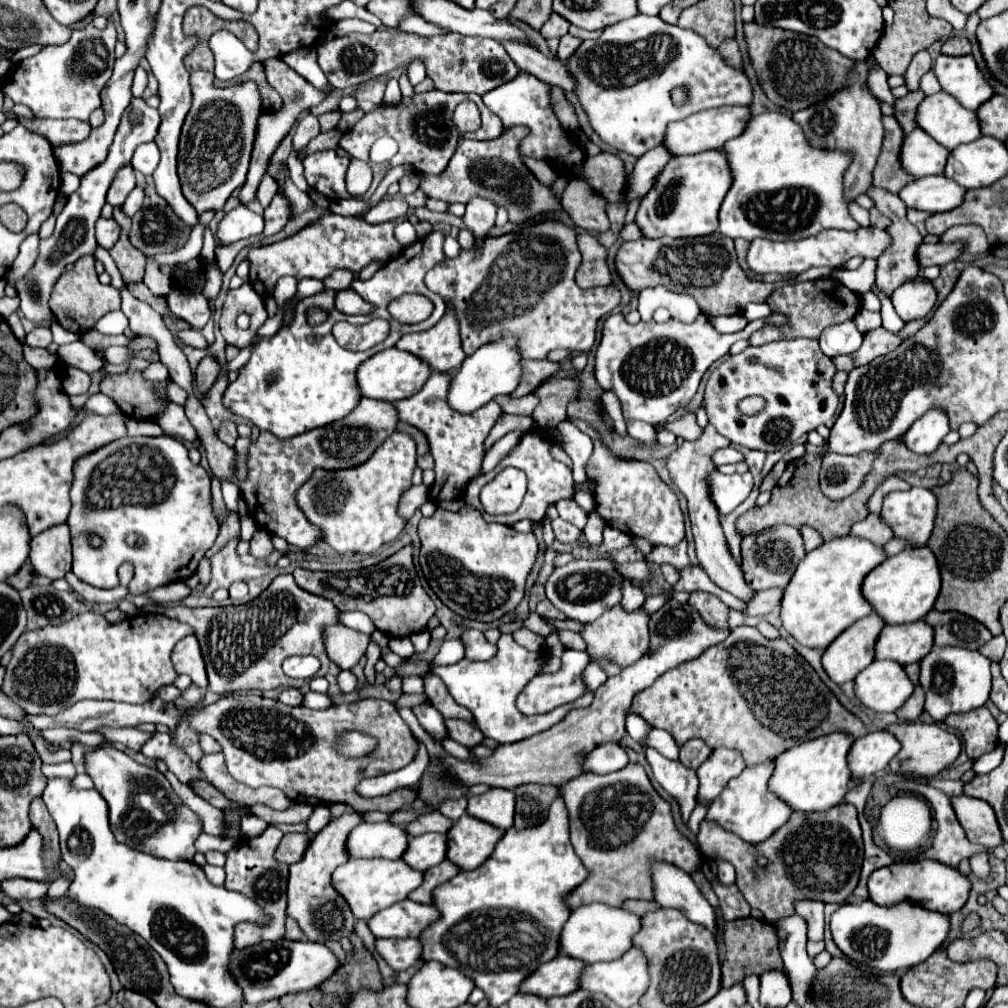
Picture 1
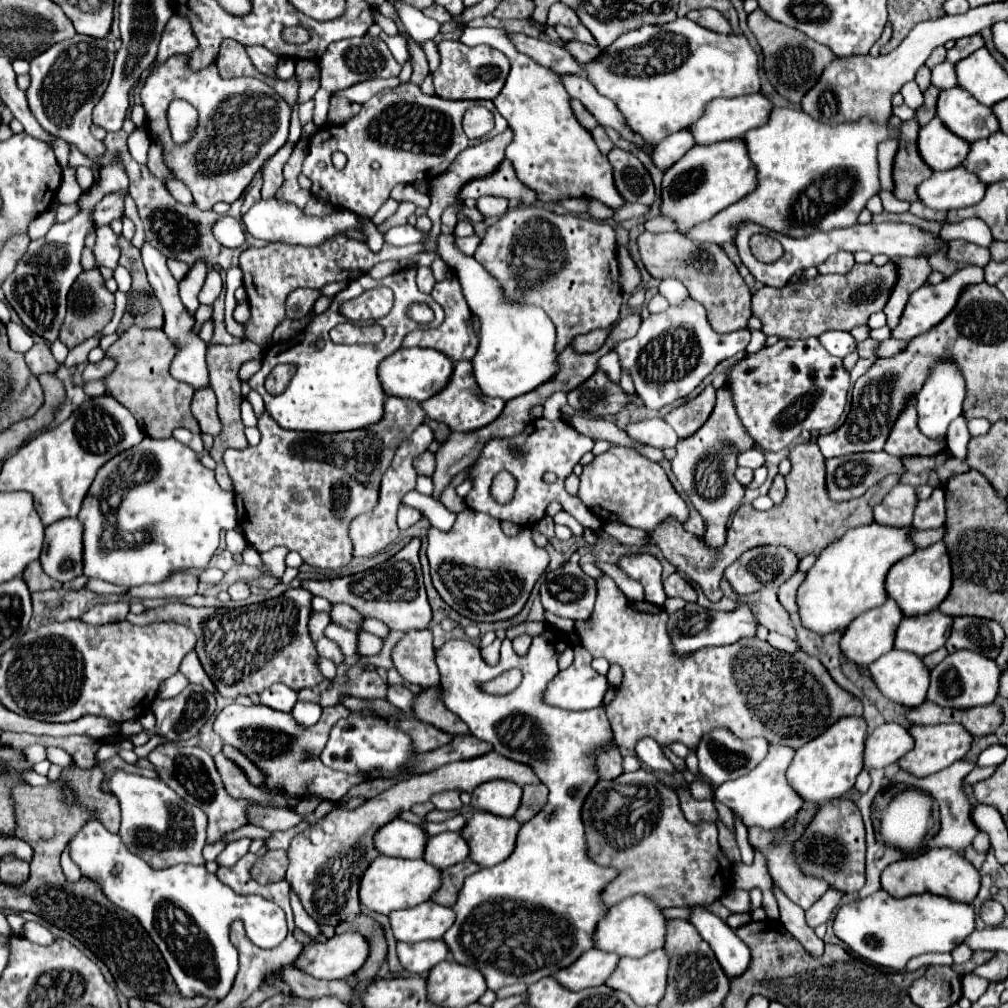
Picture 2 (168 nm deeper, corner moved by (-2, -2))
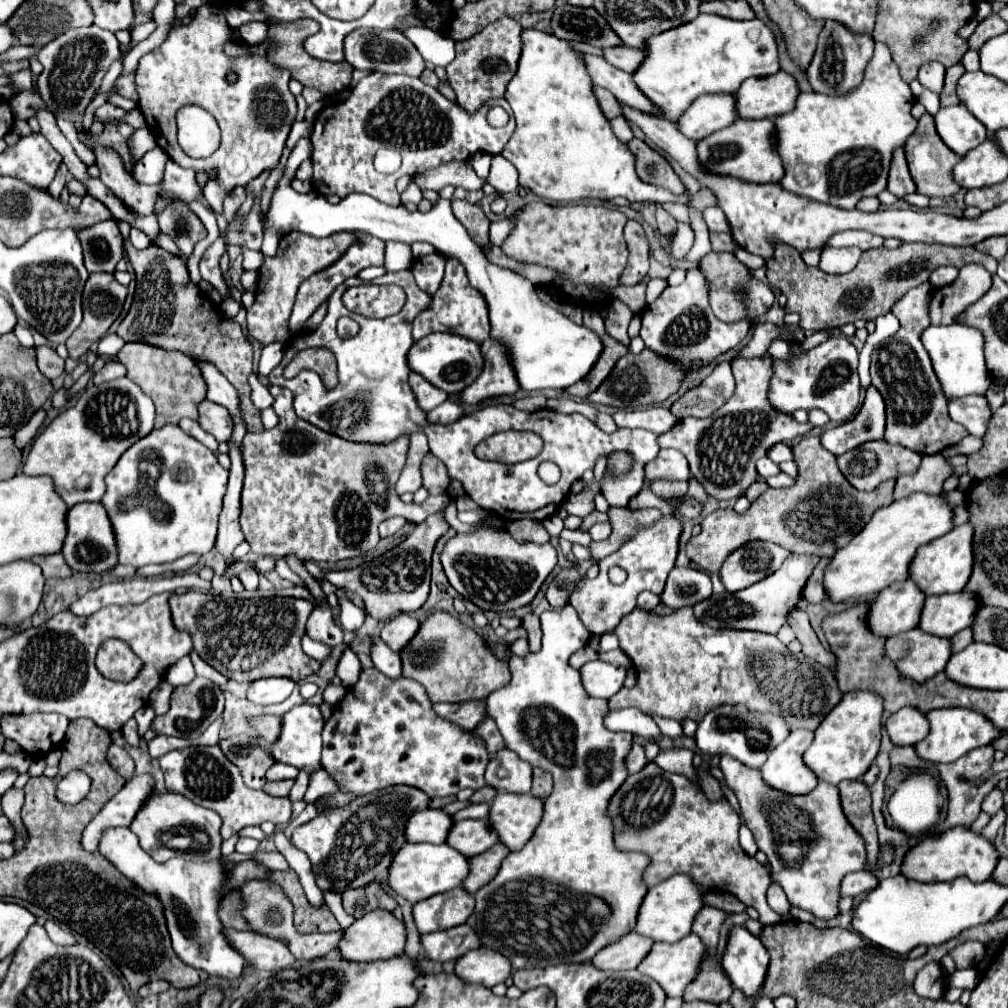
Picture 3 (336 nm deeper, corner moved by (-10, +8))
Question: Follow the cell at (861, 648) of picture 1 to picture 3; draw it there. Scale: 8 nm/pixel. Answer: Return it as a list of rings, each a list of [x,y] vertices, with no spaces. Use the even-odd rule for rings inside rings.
[[[913,580],[897,582],[885,588],[867,612],[867,626],[879,638],[889,638],[917,626],[925,596]]]

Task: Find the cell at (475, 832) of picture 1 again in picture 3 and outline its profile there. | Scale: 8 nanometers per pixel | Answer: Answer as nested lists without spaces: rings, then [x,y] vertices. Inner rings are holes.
[[[499,792],[489,808],[489,822],[499,842],[509,850],[521,850],[541,822],[543,800],[535,796],[509,796]]]

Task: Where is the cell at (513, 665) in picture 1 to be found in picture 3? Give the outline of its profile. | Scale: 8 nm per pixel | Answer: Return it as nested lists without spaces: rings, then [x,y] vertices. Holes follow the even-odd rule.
[[[567,604],[561,610],[543,612],[541,630],[541,650],[523,658],[515,656],[507,642],[485,642],[499,660],[509,662],[513,672],[511,682],[505,688],[495,690],[485,698],[487,716],[495,720],[509,750],[521,756],[521,760],[553,774],[553,792],[545,800],[541,824],[523,850],[509,852],[497,876],[475,892],[475,910],[465,922],[475,930],[481,946],[507,956],[513,970],[589,962],[603,946],[617,942],[633,928],[637,908],[647,892],[645,884],[641,884],[641,872],[649,864],[649,858],[641,852],[617,850],[613,844],[611,820],[605,816],[609,796],[613,796],[629,774],[625,768],[625,756],[631,748],[633,736],[629,732],[613,732],[605,728],[603,720],[609,714],[607,702],[587,696],[579,672],[567,662],[575,650],[587,644],[587,632],[575,608]]]

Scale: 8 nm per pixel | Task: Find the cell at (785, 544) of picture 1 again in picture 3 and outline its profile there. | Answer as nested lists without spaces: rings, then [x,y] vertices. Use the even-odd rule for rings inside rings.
[[[747,542],[723,562],[719,576],[729,592],[739,592],[777,572],[787,556],[789,552],[773,542]]]

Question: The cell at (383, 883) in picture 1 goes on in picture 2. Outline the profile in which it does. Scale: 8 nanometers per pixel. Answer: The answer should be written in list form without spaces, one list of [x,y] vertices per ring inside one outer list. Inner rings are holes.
[[[379,856],[371,862],[367,872],[361,880],[361,902],[375,912],[391,914],[393,910],[401,908],[413,908],[421,902],[427,902],[441,886],[441,870],[433,864],[425,862],[423,858],[407,860],[407,858],[391,858],[391,856]]]

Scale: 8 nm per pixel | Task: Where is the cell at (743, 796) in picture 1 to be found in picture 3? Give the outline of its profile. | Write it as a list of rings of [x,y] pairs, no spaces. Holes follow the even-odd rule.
[[[791,732],[759,768],[763,782],[785,794],[809,794],[819,782],[801,758],[803,752],[809,748],[811,740],[813,732]]]

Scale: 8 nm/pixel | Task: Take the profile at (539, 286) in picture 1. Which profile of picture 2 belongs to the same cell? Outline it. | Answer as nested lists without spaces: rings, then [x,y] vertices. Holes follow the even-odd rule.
[[[521,206],[507,210],[497,222],[487,228],[487,234],[473,254],[493,276],[499,278],[501,288],[513,300],[533,302],[541,306],[557,328],[557,350],[563,352],[567,342],[579,334],[587,334],[595,328],[607,328],[619,320],[621,308],[621,286],[617,268],[617,242],[615,228],[597,220],[581,220],[571,214],[553,214],[541,206]]]

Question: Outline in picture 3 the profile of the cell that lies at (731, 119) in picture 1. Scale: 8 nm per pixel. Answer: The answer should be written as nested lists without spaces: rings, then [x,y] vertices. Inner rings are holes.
[[[783,70],[765,78],[749,78],[735,94],[735,114],[743,120],[777,118],[793,110],[797,94],[795,78]]]

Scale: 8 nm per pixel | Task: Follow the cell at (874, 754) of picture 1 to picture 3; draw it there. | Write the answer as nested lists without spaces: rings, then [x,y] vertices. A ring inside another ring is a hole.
[[[901,708],[887,718],[885,728],[893,746],[915,746],[927,736],[929,722],[925,714],[915,712],[915,708]]]

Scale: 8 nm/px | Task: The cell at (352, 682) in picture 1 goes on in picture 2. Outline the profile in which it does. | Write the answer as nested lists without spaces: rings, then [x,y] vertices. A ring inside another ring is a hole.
[[[319,656],[319,658],[315,660],[315,664],[317,664],[319,672],[321,672],[327,680],[335,680],[335,674],[337,674],[337,672],[335,672],[335,664],[333,664],[333,662],[329,662],[327,658],[321,658],[321,656]]]

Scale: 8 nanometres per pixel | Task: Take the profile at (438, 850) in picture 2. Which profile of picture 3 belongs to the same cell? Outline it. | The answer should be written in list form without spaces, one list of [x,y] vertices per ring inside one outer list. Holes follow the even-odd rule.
[[[487,820],[455,822],[447,834],[447,844],[467,858],[489,850],[495,842],[497,842],[497,834],[493,832]]]

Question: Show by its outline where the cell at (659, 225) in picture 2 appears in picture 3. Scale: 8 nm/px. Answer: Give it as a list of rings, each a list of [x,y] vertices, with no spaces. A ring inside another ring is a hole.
[[[701,186],[701,190],[699,190],[697,194],[689,196],[689,206],[695,208],[695,210],[699,210],[699,212],[703,212],[707,206],[715,206],[715,204],[717,204],[717,198],[715,198],[713,192],[711,192],[709,188],[705,188],[705,186]]]

